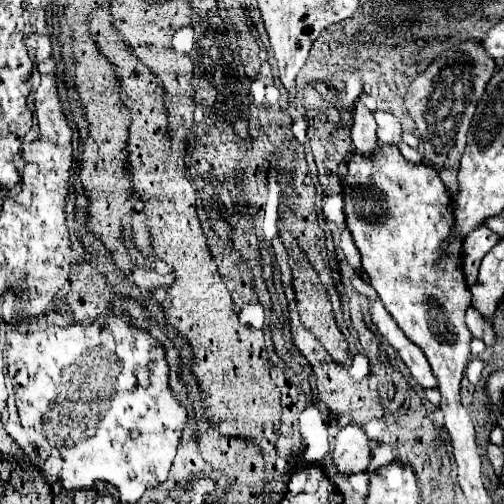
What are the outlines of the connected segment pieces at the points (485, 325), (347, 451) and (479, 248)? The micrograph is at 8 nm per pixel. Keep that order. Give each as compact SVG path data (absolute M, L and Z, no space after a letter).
M470 306L466 312L466 324L468 324L470 332L474 334L474 338L480 338L488 348L494 346L494 342L496 342L494 324L486 316L480 316L480 312L476 312L474 306Z
M360 426L340 428L336 436L336 446L332 452L332 460L340 472L364 472L372 460L370 438Z
M480 226L476 228L476 232L468 234L468 240L464 240L464 274L470 286L476 282L480 260L498 242L498 238L498 234L490 232L486 226Z

